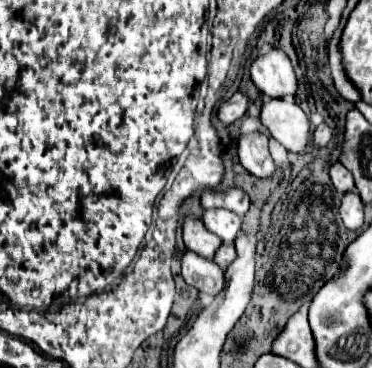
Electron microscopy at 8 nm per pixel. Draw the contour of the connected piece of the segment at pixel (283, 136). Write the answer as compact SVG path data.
M272 98L260 108L260 122L286 150L302 154L312 142L312 128L294 100Z

